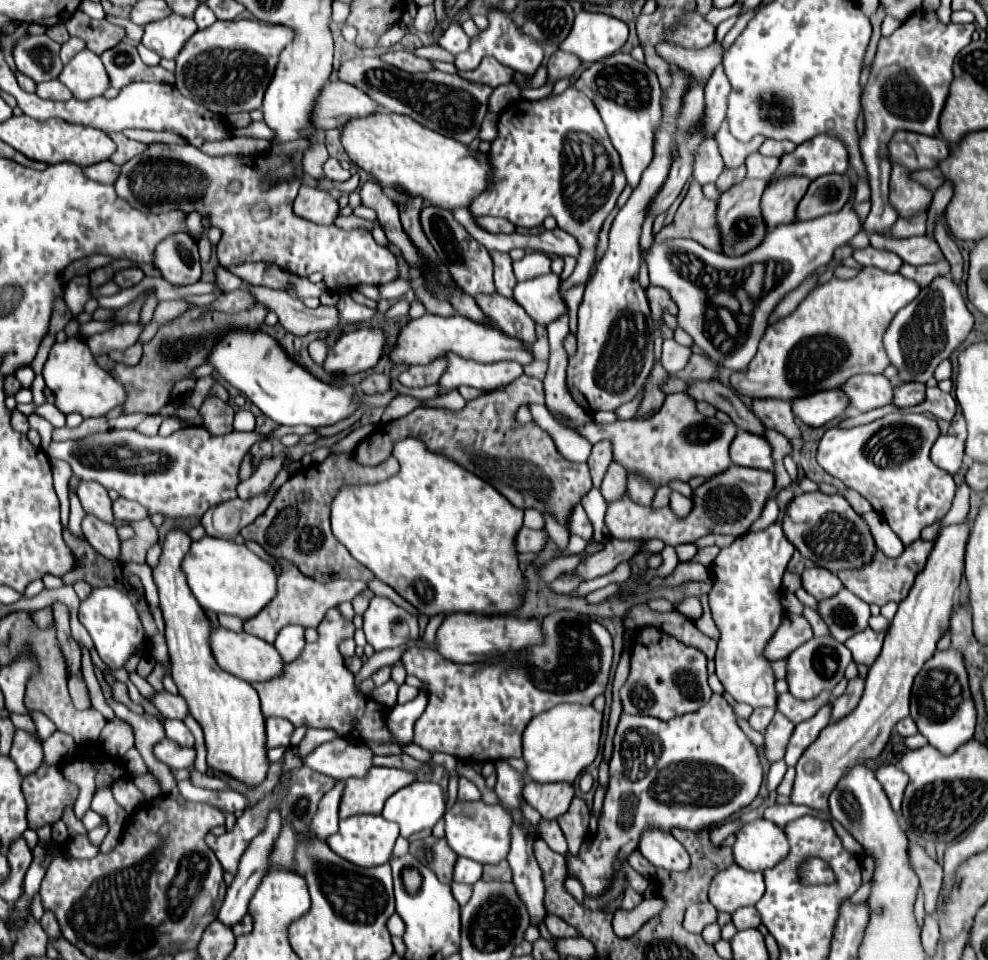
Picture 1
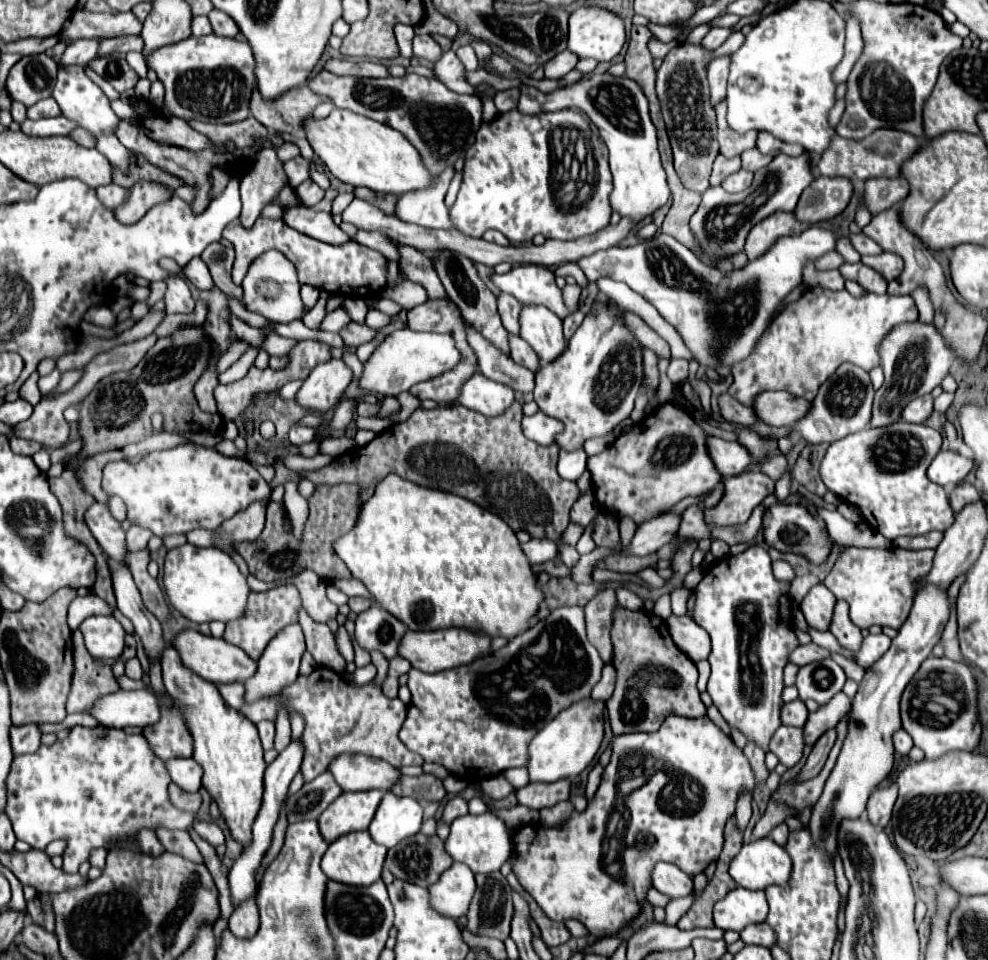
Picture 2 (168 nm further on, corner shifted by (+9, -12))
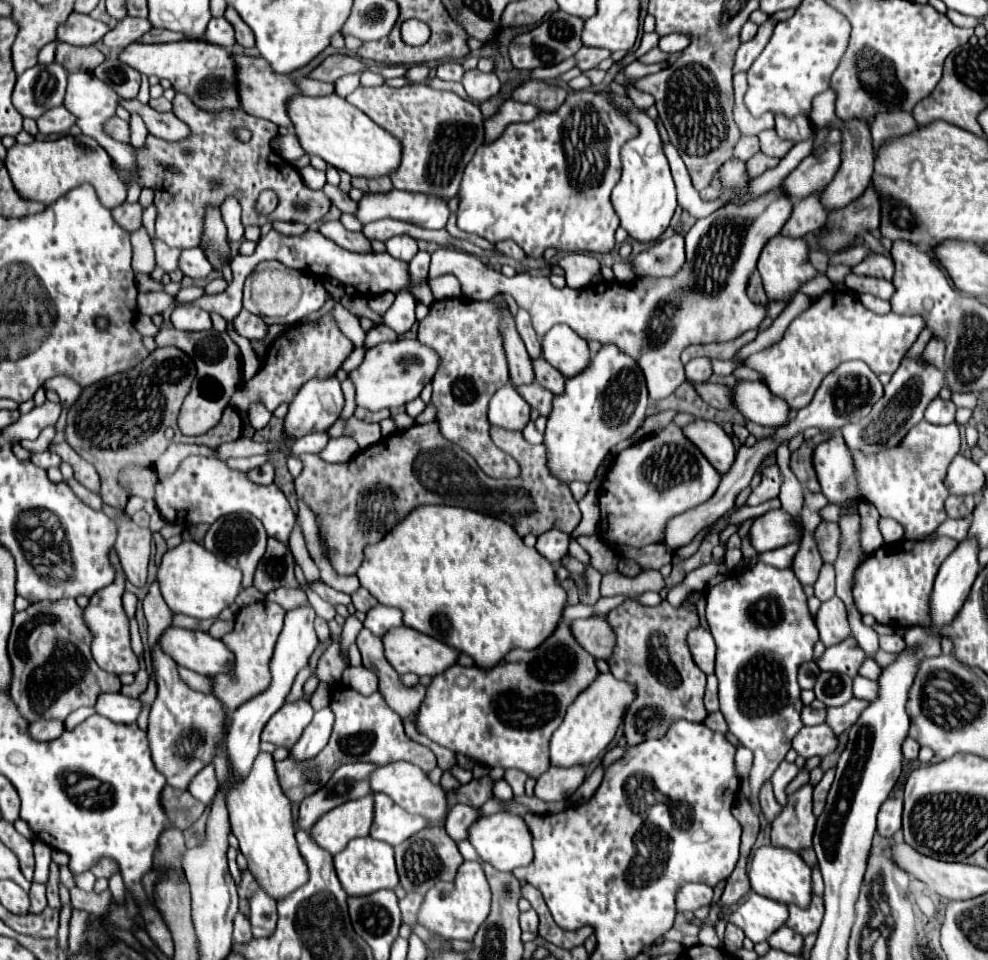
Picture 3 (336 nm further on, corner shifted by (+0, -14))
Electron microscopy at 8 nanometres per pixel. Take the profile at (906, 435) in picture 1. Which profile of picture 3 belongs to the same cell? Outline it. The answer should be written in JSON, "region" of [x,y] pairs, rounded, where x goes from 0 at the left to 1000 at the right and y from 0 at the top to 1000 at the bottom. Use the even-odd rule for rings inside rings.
{"region":[[[937,438],[927,442],[911,460],[911,465],[899,465],[899,469],[891,469],[891,473],[874,473],[872,469],[860,469],[864,479],[864,494],[868,504],[868,519],[885,525],[893,540],[905,540],[913,546],[919,563],[935,563],[935,558],[943,556],[957,540],[955,523],[960,519],[960,508],[955,506],[955,496],[962,479],[972,469],[972,450],[968,442],[945,444]]]}

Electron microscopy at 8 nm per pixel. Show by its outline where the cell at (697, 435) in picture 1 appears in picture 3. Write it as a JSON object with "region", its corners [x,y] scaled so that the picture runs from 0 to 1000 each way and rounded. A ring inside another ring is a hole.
{"region":[[[676,442],[672,448],[654,454],[623,473],[607,513],[607,560],[617,571],[628,567],[650,571],[668,565],[672,544],[719,521],[729,504],[729,498],[731,496],[713,477],[713,473],[696,460],[690,446]]]}

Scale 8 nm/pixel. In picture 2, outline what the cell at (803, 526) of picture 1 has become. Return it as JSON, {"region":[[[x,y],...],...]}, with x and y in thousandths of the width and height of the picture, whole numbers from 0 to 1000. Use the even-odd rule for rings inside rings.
{"region":[[[782,525],[780,529],[774,531],[772,535],[772,560],[774,565],[788,573],[788,575],[803,575],[819,581],[825,588],[831,588],[841,571],[839,556],[835,552],[835,544],[831,540],[825,540],[817,533],[815,527],[811,525]]]}

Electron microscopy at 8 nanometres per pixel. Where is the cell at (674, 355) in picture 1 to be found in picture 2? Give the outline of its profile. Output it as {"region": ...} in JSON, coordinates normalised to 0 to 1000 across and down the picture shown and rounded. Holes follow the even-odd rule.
{"region":[[[679,375],[677,377],[677,383],[675,383],[675,392],[681,400],[687,400],[691,396],[695,396],[697,392],[697,377],[695,375]]]}

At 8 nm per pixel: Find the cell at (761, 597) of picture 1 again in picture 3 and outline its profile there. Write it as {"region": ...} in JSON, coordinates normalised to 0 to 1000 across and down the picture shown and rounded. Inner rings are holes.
{"region":[[[765,588],[753,594],[741,594],[735,602],[715,617],[715,646],[717,654],[725,667],[725,704],[727,704],[727,725],[729,740],[737,752],[737,760],[749,771],[751,777],[763,783],[763,796],[759,806],[761,819],[761,842],[769,848],[767,823],[777,813],[787,796],[800,781],[800,773],[812,758],[810,752],[810,715],[806,710],[806,700],[810,692],[822,688],[822,675],[828,667],[828,656],[820,644],[816,619],[802,594],[787,594],[783,590]]]}

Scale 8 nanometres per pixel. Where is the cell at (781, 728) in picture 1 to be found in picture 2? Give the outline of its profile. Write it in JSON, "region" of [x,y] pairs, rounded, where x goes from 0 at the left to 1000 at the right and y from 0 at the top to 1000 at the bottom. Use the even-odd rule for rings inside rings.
{"region":[[[790,756],[784,767],[780,769],[780,783],[786,785],[788,794],[797,800],[805,798],[813,788],[815,771],[813,771],[813,758],[803,756]]]}

